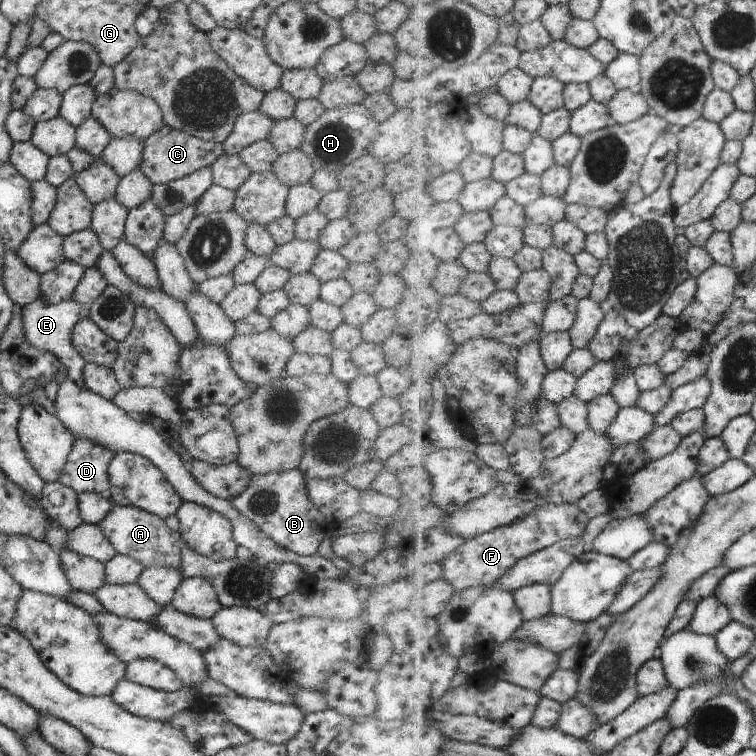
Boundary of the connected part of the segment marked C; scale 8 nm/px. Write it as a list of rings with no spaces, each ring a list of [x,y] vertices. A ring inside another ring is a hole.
[[[166,124],[143,143],[144,148],[142,148],[142,158],[138,169],[148,178],[152,186],[180,179],[200,168],[208,168],[224,154],[223,145],[220,143],[200,140]]]

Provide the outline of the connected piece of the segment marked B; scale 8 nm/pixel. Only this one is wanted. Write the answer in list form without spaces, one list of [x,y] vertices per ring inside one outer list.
[[[300,469],[284,472],[252,474],[246,490],[231,500],[232,506],[260,527],[268,538],[299,555],[318,552],[320,543],[327,537],[325,516],[310,502],[306,492],[304,474]]]

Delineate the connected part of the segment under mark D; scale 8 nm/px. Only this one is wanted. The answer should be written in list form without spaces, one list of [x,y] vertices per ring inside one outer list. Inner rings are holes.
[[[75,440],[58,482],[73,488],[76,494],[83,492],[109,496],[108,465],[113,454],[88,440]]]

